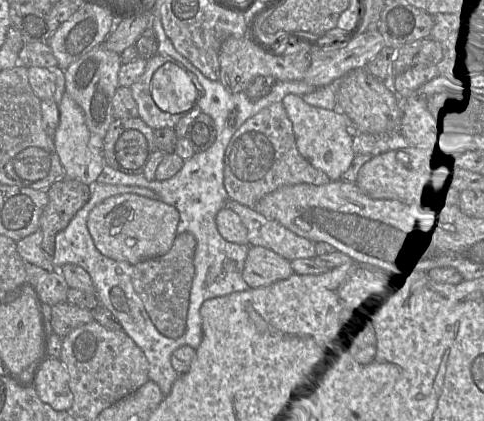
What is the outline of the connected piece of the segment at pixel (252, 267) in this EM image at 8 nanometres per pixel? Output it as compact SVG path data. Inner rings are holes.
M249 247L242 276L251 289L270 286L293 274L289 260L265 247Z

